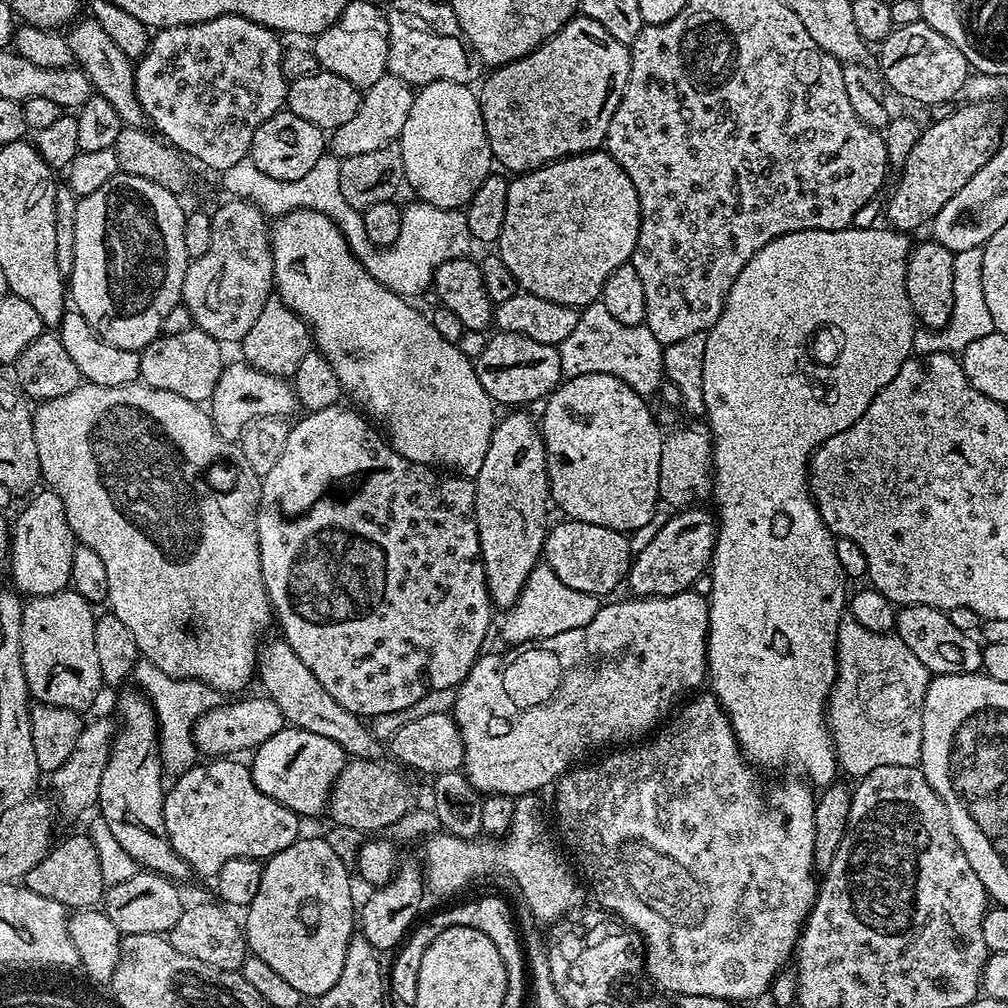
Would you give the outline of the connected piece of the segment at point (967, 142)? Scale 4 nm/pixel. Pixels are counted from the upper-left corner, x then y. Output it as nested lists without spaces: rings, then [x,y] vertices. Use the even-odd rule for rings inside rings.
[[[989,101],[966,102],[920,133],[900,169],[899,180],[886,208],[887,223],[895,230],[911,233],[931,223],[938,210],[994,156],[1003,141],[1002,120]]]

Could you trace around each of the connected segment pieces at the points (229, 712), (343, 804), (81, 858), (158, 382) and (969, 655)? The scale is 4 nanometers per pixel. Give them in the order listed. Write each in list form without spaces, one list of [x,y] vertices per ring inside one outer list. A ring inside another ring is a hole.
[[[257,694],[257,696],[252,696],[246,700],[240,700],[244,698],[238,698],[234,704],[227,704],[227,702],[221,702],[217,704],[215,708],[209,710],[209,712],[201,714],[201,716],[197,719],[197,722],[192,730],[192,740],[195,744],[195,748],[197,753],[203,754],[205,752],[205,757],[208,758],[228,758],[231,757],[233,754],[240,754],[236,752],[245,752],[245,754],[251,753],[255,750],[258,746],[262,746],[262,742],[266,742],[266,738],[274,738],[274,734],[278,734],[278,730],[282,727],[285,727],[284,723],[284,715],[278,710],[278,706],[274,706],[274,702],[268,699],[267,696],[263,694]]]
[[[355,758],[345,763],[342,774],[338,774],[334,782],[332,795],[328,798],[326,812],[332,815],[333,825],[349,827],[363,834],[380,834],[413,809],[412,788],[403,776],[405,773],[395,763],[384,763],[380,760]]]
[[[87,834],[68,836],[59,844],[60,841],[49,848],[42,860],[23,876],[23,887],[34,894],[42,894],[42,898],[54,898],[54,902],[69,910],[96,908],[104,899],[106,885],[92,837]]]
[[[198,327],[182,330],[182,334],[159,335],[140,349],[140,380],[154,390],[170,390],[178,398],[203,405],[211,401],[214,386],[222,374],[226,357],[220,341],[210,338]]]
[[[905,604],[896,613],[895,635],[918,657],[933,677],[965,676],[980,672],[984,666],[984,650],[981,641],[973,633],[963,632],[950,622],[947,611],[925,604]],[[977,640],[977,641],[976,641]]]

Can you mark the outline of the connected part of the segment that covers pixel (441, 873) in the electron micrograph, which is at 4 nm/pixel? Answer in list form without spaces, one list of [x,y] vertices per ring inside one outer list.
[[[529,794],[515,801],[513,822],[505,836],[467,840],[443,830],[429,835],[423,841],[424,864],[422,863],[427,891],[437,892],[440,896],[452,896],[483,876],[501,872],[520,887],[534,919],[541,920],[548,926],[567,917],[571,913],[568,911],[580,904],[580,888],[576,885],[576,876],[572,873],[571,866],[560,857],[561,849],[552,845],[544,812],[536,799],[535,795]]]

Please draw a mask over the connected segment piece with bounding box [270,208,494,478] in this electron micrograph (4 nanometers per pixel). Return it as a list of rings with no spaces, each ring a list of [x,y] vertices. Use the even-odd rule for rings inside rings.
[[[299,208],[293,212],[288,212],[271,225],[270,239],[272,242],[272,278],[275,295],[285,306],[294,310],[310,325],[315,347],[328,359],[330,366],[334,366],[334,374],[338,374],[338,382],[344,387],[345,393],[349,397],[352,395],[353,401],[351,400],[351,403],[363,409],[377,425],[384,424],[385,429],[383,428],[383,431],[386,433],[388,443],[407,460],[427,464],[437,470],[447,470],[449,473],[465,478],[477,476],[482,470],[486,450],[492,441],[494,427],[492,411],[494,411],[494,405],[491,398],[486,394],[486,390],[482,390],[482,382],[478,382],[475,363],[468,359],[466,354],[462,354],[462,350],[457,345],[452,344],[446,338],[442,338],[442,334],[438,334],[438,330],[434,330],[431,319],[425,313],[423,316],[412,305],[415,303],[409,302],[405,297],[394,294],[390,290],[386,290],[386,286],[382,286],[382,282],[376,281],[356,259],[356,255],[352,253],[352,247],[348,245],[346,238],[341,234],[340,227],[326,214],[309,208]]]

